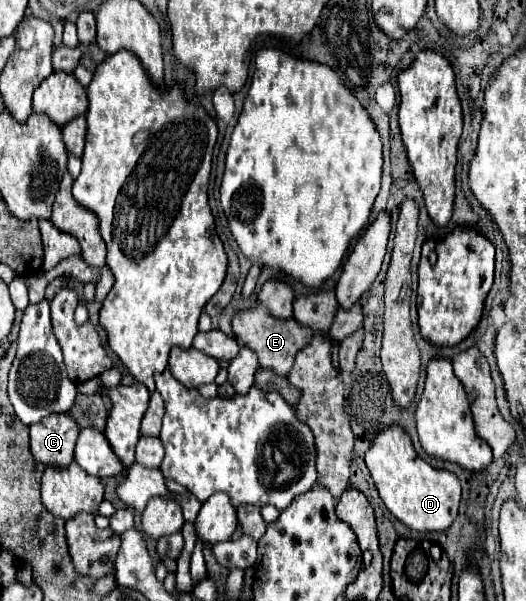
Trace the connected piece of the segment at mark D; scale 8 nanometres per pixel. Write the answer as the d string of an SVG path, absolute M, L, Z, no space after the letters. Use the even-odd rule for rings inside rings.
M390 427L374 439L374 445L366 453L366 465L386 509L408 529L418 533L444 533L452 527L458 517L460 481L454 473L432 469L422 461L402 427Z

